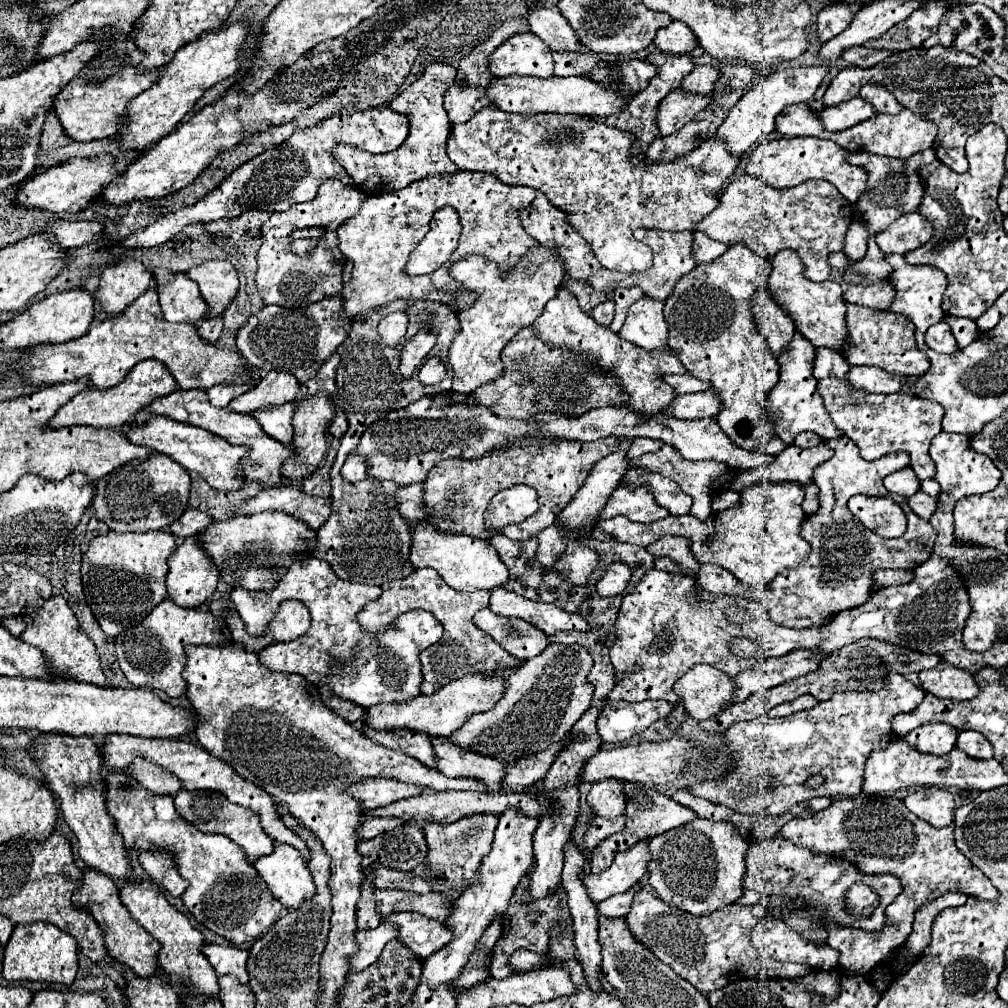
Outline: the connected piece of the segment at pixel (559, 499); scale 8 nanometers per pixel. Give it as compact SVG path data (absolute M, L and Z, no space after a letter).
M614 436L600 438L594 442L578 442L578 440L552 440L552 442L526 442L510 446L508 450L496 450L478 460L444 460L434 466L424 482L424 504L428 518L426 522L434 524L442 532L452 534L468 534L476 538L490 538L494 532L486 532L482 526L482 514L494 494L500 490L512 488L516 484L532 486L538 492L540 508L536 516L530 516L519 524L512 524L502 530L504 536L524 540L532 538L544 528L552 526L562 508L572 500L578 488L584 484L592 466L600 460L600 456L608 456L616 450L618 440Z

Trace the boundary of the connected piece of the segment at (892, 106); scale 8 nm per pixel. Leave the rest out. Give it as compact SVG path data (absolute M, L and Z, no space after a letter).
M866 84L860 90L860 98L864 98L866 102L870 102L874 106L874 114L896 114L900 110L904 110L896 98L892 96L892 92L888 92L882 86L874 86L874 84Z

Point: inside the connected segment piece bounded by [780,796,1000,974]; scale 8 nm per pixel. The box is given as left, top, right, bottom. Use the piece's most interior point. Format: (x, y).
(879, 835)

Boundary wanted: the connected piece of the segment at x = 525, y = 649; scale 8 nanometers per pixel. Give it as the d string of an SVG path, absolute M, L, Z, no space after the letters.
M482 608L480 612L476 612L472 622L480 630L490 634L496 644L500 644L520 662L538 656L550 644L548 636L540 632L540 628L536 628L534 624L528 624L520 618L496 616L490 608Z

